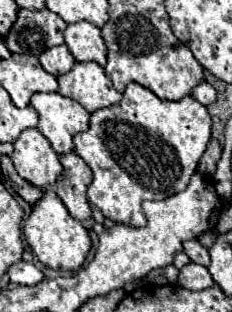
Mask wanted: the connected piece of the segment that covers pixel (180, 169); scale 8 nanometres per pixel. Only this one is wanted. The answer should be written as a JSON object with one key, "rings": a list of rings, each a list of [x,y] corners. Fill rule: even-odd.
{"rings":[[[131,82],[125,88],[123,100],[119,104],[93,112],[89,130],[73,138],[75,152],[93,170],[93,182],[87,190],[89,202],[97,206],[105,218],[111,218],[127,226],[145,224],[141,208],[145,200],[165,200],[187,188],[209,140],[211,140],[211,116],[201,102],[197,102],[193,96],[185,96],[177,102],[161,100],[151,90],[143,88],[137,82]]]}

